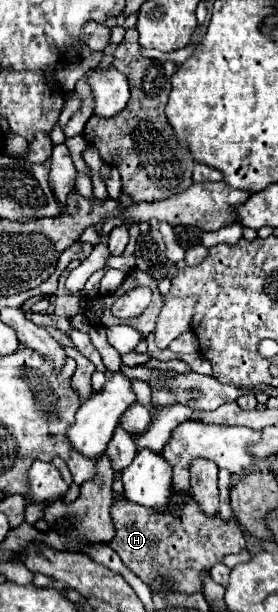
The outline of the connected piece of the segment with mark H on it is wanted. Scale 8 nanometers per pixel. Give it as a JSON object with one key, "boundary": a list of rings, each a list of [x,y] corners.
{"boundary":[[[172,490],[168,506],[160,512],[118,498],[110,506],[110,516],[116,534],[108,546],[122,558],[126,568],[148,584],[152,592],[202,592],[204,572],[210,572],[210,568],[222,562],[224,556],[246,550],[246,538],[234,518],[226,522],[220,516],[204,514],[198,502],[186,492]]]}

